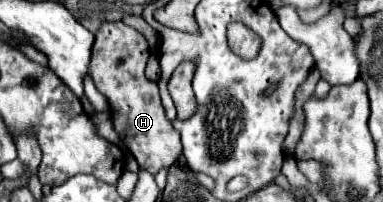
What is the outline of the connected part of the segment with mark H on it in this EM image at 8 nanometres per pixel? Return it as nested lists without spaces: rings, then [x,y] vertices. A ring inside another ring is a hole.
[[[122,21],[105,22],[95,34],[91,78],[97,90],[109,102],[117,134],[121,136],[129,152],[135,156],[141,170],[147,170],[155,176],[159,170],[169,168],[181,156],[183,150],[179,132],[165,116],[157,82],[145,78],[147,58],[149,58],[147,40],[135,28],[127,26]]]

